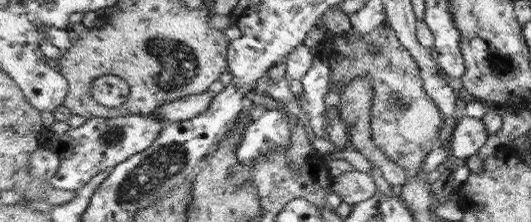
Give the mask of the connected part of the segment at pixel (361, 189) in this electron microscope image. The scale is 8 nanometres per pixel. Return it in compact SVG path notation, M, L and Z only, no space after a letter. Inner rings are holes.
M351 169L335 176L331 192L348 204L358 204L371 198L377 191L373 178L367 173Z

